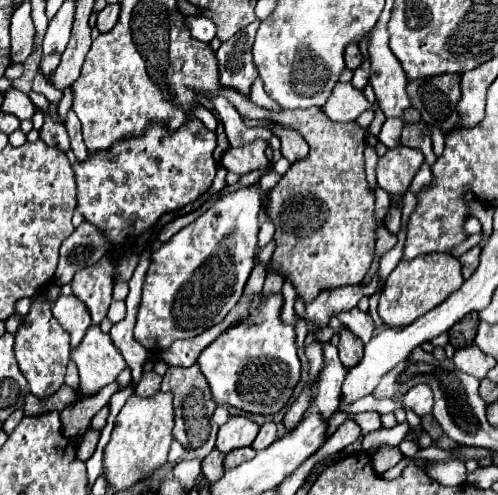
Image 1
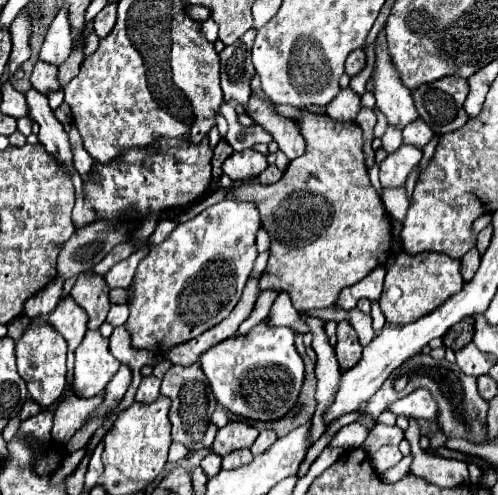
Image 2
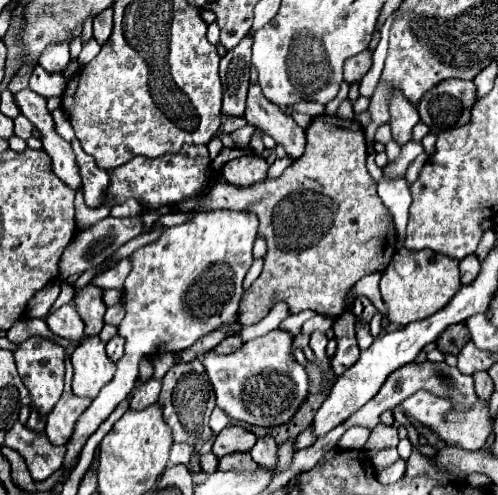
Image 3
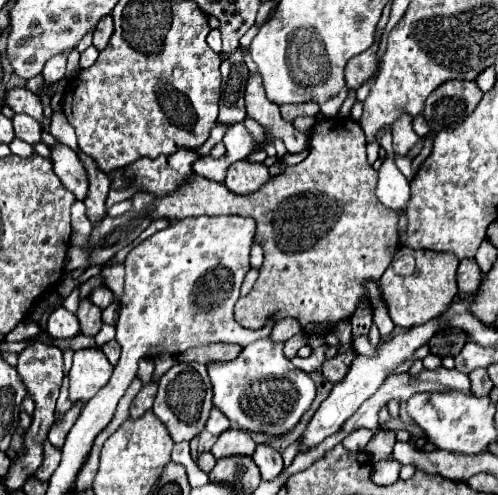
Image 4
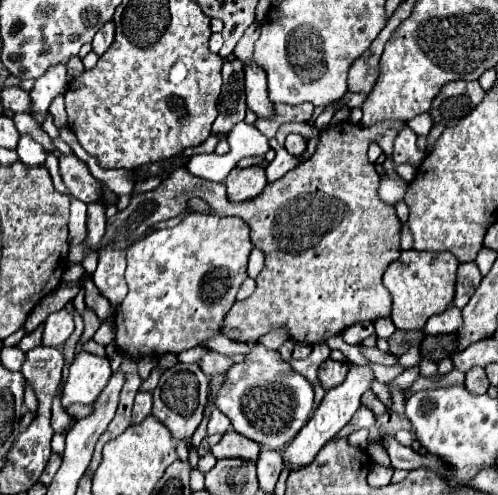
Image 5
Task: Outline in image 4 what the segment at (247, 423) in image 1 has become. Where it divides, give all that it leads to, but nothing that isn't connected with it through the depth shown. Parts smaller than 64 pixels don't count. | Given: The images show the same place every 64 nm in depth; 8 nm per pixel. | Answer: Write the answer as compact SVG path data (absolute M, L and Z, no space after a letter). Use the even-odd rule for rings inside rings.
M228 428L226 432L222 432L216 440L216 444L212 446L212 454L216 458L224 458L224 456L234 456L234 454L242 454L242 456L252 456L256 448L256 442L252 440L252 436L244 430L236 430L236 428Z

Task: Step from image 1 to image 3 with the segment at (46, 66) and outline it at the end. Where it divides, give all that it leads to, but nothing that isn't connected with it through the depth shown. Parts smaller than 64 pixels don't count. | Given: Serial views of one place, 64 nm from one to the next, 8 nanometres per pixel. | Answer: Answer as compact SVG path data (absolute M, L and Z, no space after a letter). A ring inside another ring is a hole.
M40 64L36 66L36 70L30 76L30 90L38 92L44 98L62 96L64 86L66 86L66 80L60 72L46 72Z

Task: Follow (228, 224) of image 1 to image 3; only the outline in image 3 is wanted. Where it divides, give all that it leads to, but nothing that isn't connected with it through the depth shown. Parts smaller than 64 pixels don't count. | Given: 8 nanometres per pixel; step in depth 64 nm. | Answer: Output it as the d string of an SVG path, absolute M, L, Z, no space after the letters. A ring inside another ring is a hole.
M208 210L208 212L198 212L192 220L180 224L180 226L172 226L168 228L160 240L136 250L132 254L132 272L126 278L126 286L124 286L124 308L126 308L126 316L122 320L122 324L118 326L118 334L126 338L126 354L122 360L116 362L118 370L114 374L114 378L100 390L100 396L96 396L96 400L90 404L90 408L80 416L72 440L68 442L68 450L66 450L66 458L64 464L66 466L74 466L76 458L84 446L84 442L88 440L88 436L92 432L96 432L96 428L112 414L112 410L128 396L128 392L134 386L134 380L138 376L138 362L142 356L155 356L159 354L177 353L184 348L190 348L198 338L206 336L208 332L220 328L222 324L230 324L228 334L240 332L242 341L248 342L256 336L262 336L264 332L270 332L282 324L282 320L286 320L290 316L288 305L280 301L276 303L270 312L256 325L240 326L234 322L240 298L242 298L242 280L246 276L246 272L252 266L252 246L258 234L258 218L254 212L244 212L244 210Z

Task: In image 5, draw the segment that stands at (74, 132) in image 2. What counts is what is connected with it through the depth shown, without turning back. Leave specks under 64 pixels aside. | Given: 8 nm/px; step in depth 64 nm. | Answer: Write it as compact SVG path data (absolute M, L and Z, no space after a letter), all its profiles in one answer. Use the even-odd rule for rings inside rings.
M96 200L96 202L88 204L86 224L88 224L86 244L92 246L94 250L98 250L98 242L104 236L104 226L106 226L106 206L104 206L102 200Z

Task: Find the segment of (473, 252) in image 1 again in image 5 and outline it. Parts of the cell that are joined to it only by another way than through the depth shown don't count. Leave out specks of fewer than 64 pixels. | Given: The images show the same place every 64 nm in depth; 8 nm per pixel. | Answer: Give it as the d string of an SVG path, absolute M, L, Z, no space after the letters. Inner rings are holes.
M462 262L458 266L458 282L456 282L454 306L464 308L468 304L468 300L472 298L472 294L476 292L480 280L482 280L482 274L480 274L476 262Z

